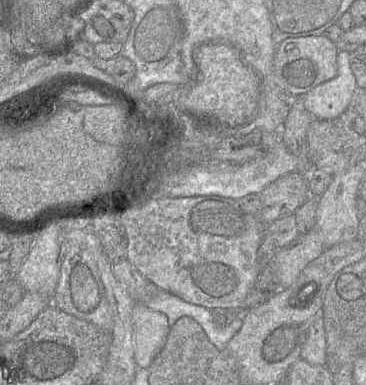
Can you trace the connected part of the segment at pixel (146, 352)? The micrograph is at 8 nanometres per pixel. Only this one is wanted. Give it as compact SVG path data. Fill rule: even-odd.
M136 302L132 310L134 328L134 358L136 365L148 369L165 345L170 325L161 312Z

